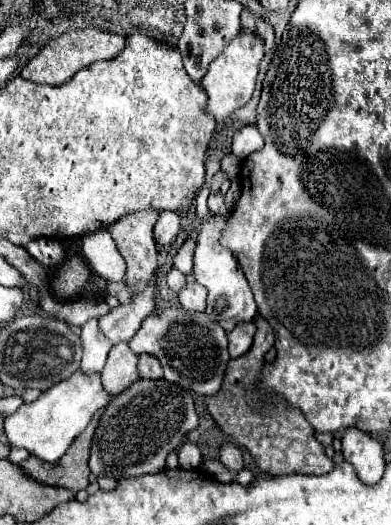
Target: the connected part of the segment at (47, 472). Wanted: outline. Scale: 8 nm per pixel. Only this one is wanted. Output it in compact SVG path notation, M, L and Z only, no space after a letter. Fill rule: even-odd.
M94 419L94 423L90 423L90 427L86 427L82 435L78 435L78 439L74 439L74 447L70 447L70 451L66 451L66 455L62 455L62 459L54 467L50 467L48 463L42 463L42 459L28 457L26 461L20 463L20 469L24 471L24 475L30 475L38 483L46 483L52 487L66 487L72 493L86 489L90 483L88 481L90 441L96 425L98 425L98 419Z

